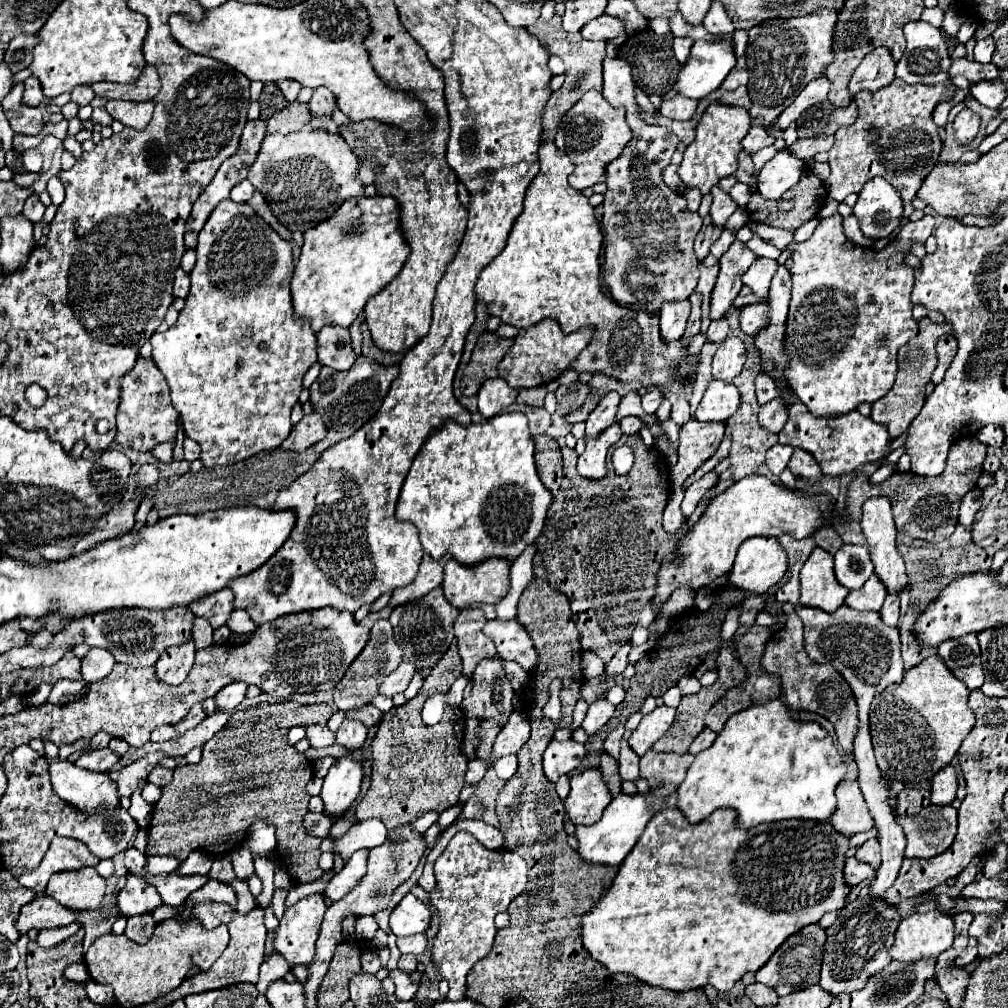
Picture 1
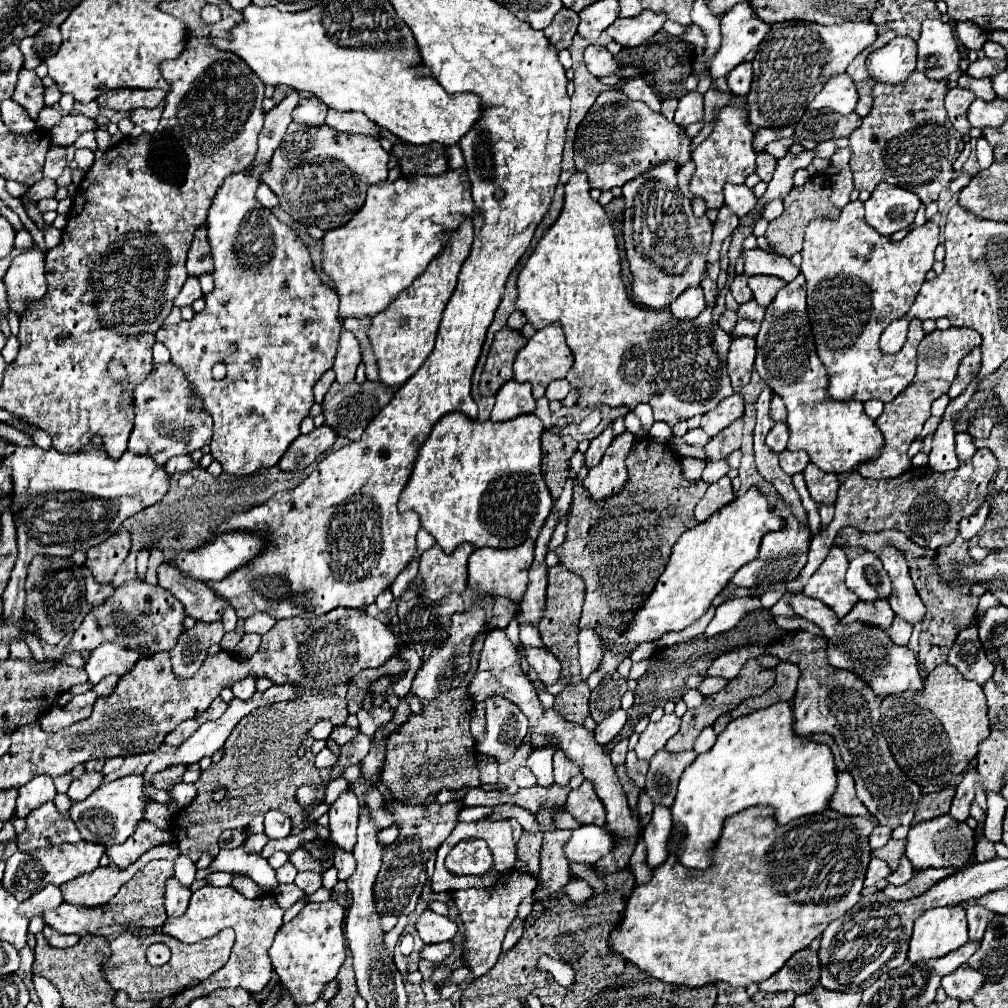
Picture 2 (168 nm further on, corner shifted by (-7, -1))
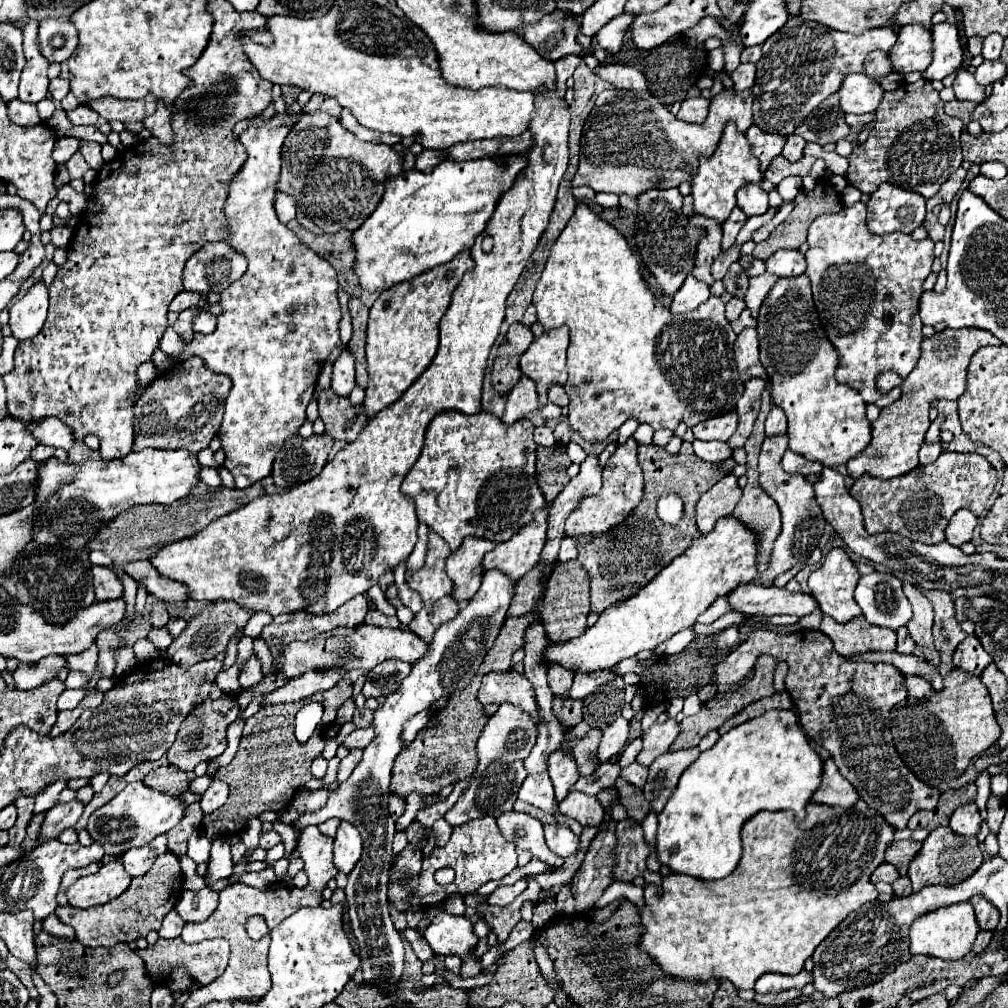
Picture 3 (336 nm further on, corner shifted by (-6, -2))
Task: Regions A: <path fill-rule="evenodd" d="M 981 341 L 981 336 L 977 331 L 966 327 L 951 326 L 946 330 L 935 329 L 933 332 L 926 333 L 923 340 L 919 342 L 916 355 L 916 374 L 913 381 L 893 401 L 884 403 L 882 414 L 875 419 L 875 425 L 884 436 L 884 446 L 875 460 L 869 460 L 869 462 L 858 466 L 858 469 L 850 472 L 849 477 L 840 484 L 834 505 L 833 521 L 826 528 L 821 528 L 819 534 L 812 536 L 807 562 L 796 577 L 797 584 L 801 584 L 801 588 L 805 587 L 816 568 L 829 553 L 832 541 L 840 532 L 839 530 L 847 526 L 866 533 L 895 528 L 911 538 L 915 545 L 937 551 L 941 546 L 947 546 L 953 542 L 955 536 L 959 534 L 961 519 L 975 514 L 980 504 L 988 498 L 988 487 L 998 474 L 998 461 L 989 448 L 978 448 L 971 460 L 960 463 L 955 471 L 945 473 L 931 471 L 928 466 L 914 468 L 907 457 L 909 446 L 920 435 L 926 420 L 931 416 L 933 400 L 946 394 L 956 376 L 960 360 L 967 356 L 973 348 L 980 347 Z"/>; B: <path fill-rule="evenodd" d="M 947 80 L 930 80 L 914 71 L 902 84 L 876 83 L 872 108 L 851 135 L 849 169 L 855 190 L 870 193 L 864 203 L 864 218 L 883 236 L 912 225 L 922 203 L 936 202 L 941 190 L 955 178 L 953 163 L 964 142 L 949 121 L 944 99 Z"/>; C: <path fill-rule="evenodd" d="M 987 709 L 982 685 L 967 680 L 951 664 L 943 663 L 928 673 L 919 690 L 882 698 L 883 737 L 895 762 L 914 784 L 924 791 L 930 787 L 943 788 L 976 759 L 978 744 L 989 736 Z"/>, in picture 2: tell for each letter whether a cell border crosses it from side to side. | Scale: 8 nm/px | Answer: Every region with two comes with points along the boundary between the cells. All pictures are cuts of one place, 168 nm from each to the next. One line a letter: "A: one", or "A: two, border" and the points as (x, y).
A: two, border (911, 467), (907, 468), (900, 475), (888, 478), (865, 477), (856, 470)
B: two, border (870, 193), (884, 180), (909, 189), (922, 202)
C: one

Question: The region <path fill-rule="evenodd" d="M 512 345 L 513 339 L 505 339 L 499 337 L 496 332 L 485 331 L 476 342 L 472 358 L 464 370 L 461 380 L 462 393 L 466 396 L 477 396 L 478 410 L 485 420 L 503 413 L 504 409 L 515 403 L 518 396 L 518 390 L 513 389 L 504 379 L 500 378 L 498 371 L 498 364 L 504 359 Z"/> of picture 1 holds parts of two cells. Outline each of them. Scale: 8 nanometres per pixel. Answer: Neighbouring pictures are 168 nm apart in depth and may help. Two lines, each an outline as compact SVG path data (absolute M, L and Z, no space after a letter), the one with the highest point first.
M487 330L480 335L461 380L463 395L477 396L485 381L499 377L498 364L512 345L513 339L499 337L496 332Z
M500 377L488 379L477 393L478 410L485 420L490 419L515 403L517 396L518 390L510 387L504 379Z

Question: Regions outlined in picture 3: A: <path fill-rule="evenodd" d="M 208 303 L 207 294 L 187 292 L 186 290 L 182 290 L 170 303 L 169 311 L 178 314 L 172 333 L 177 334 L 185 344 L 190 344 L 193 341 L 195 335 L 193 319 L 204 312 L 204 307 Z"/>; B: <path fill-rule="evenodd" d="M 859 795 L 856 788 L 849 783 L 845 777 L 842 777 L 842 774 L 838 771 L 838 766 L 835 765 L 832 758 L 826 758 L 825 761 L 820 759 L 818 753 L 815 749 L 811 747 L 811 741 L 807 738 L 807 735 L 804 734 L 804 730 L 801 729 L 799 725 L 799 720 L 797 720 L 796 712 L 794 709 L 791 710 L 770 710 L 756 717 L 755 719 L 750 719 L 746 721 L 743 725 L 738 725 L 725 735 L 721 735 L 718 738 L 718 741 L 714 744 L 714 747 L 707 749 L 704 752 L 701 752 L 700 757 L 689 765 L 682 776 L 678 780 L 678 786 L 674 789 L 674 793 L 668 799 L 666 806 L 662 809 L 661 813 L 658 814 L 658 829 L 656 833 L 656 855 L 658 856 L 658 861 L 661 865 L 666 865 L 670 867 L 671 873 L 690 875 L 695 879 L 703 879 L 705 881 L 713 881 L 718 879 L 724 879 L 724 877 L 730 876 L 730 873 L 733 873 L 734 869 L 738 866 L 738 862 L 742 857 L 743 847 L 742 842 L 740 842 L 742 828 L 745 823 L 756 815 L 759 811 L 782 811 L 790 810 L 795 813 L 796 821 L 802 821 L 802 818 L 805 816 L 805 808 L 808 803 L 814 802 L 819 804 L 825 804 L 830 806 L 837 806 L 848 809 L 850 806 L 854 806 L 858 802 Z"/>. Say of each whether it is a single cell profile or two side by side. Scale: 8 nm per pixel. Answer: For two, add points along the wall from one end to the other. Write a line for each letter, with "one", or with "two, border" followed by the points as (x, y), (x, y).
A: two, border (201, 294), (194, 306), (188, 307), (178, 314)
B: two, border (823, 761), (820, 782), (809, 797), (810, 802)

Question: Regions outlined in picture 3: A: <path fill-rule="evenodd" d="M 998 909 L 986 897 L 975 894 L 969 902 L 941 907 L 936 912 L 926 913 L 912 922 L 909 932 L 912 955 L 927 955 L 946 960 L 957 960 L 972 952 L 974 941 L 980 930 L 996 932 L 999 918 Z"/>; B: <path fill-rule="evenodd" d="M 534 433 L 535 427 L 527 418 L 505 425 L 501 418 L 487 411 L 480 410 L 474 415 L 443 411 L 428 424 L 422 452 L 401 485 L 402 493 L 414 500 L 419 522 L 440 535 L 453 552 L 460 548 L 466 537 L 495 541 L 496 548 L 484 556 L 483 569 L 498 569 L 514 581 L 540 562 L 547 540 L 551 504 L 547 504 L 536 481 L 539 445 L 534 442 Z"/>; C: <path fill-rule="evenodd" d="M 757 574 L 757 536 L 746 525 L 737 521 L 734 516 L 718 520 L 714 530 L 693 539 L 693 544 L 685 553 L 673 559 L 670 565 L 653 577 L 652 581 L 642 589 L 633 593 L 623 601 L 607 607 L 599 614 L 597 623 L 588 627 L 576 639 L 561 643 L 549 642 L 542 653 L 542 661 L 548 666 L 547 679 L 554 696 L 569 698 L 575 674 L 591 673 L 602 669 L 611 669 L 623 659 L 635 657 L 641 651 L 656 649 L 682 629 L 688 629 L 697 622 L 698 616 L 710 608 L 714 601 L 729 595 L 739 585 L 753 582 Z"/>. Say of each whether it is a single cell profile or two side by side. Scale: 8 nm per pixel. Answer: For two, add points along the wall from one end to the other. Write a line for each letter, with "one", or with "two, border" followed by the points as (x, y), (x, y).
A: two, border (969, 902), (975, 916), (980, 929)
B: two, border (546, 503), (510, 538), (497, 544)
C: two, border (548, 666), (550, 664), (558, 664), (575, 673)

